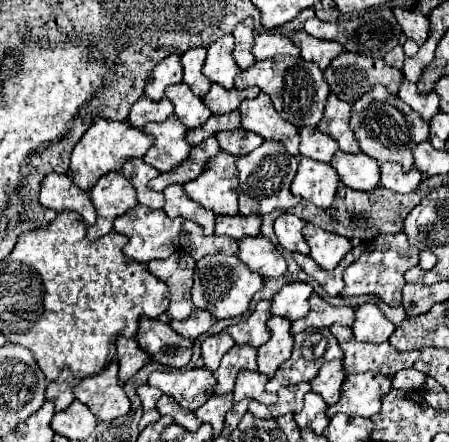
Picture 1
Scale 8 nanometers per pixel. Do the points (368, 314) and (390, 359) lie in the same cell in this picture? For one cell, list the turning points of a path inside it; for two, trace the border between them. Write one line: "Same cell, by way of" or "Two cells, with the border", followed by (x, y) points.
Two cells, with the border (351, 327), (354, 335), (354, 340), (357, 340), (359, 343), (381, 344), (382, 342), (388, 341)

